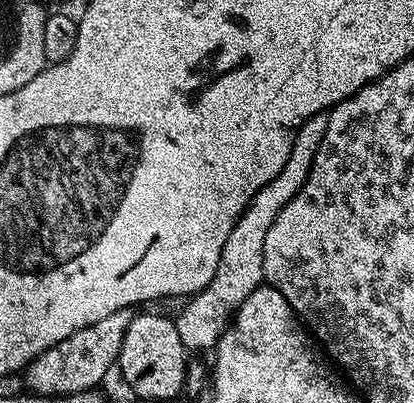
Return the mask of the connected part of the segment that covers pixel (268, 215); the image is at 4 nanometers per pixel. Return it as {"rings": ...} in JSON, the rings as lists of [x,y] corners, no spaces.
{"rings":[[[329,112],[317,113],[312,119],[300,127],[296,135],[296,143],[292,143],[292,151],[288,155],[288,163],[280,167],[280,175],[272,179],[260,191],[256,191],[254,198],[246,204],[246,210],[238,217],[236,227],[232,227],[232,235],[228,235],[228,243],[224,243],[224,251],[220,251],[220,263],[216,267],[216,275],[206,284],[206,287],[193,294],[185,302],[186,305],[179,311],[178,317],[173,318],[176,332],[180,335],[180,343],[191,354],[202,355],[207,351],[213,350],[222,333],[230,322],[234,319],[234,314],[264,283],[264,239],[268,236],[268,227],[276,223],[276,215],[292,203],[296,191],[304,187],[308,179],[308,171],[312,171],[312,163],[316,159],[316,151],[324,139],[324,131],[328,131]]]}

